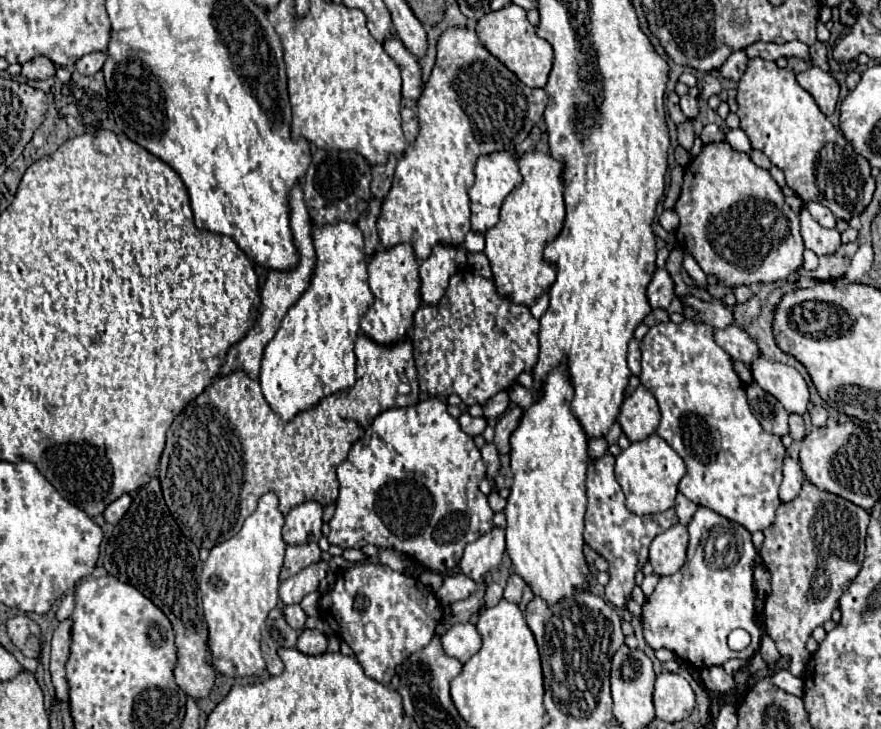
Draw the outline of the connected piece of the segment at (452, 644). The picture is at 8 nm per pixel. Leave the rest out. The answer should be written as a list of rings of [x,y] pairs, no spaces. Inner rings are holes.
[[[455,623],[443,637],[441,637],[441,643],[443,643],[443,649],[449,657],[455,657],[459,659],[461,663],[467,663],[477,651],[479,651],[479,645],[481,645],[481,637],[479,637],[479,631],[475,629],[473,623]]]

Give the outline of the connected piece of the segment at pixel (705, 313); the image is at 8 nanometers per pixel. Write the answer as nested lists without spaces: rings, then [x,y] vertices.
[[[687,297],[685,301],[687,301],[693,309],[699,311],[699,317],[701,317],[705,323],[713,325],[715,329],[725,329],[725,327],[729,327],[729,325],[735,323],[733,313],[731,313],[731,311],[729,311],[721,301],[701,303],[701,301],[695,299],[695,297]]]

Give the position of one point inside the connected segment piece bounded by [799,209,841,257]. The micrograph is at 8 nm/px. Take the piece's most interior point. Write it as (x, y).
(821, 241)

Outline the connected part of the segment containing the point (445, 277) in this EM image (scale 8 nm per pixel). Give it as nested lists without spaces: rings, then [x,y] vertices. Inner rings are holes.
[[[437,243],[431,257],[423,259],[419,265],[421,277],[421,299],[425,303],[439,303],[449,283],[449,277],[457,273],[467,263],[467,253],[461,247]]]

